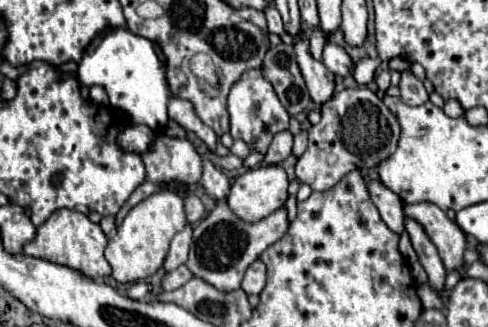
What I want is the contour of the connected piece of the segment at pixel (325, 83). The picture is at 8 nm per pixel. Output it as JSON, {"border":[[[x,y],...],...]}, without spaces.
{"border":[[[298,39],[294,43],[294,51],[296,51],[296,59],[302,69],[306,87],[310,91],[310,97],[314,99],[314,103],[324,103],[326,99],[330,99],[330,95],[334,95],[334,73],[330,73],[322,61],[310,55],[308,41]]]}

